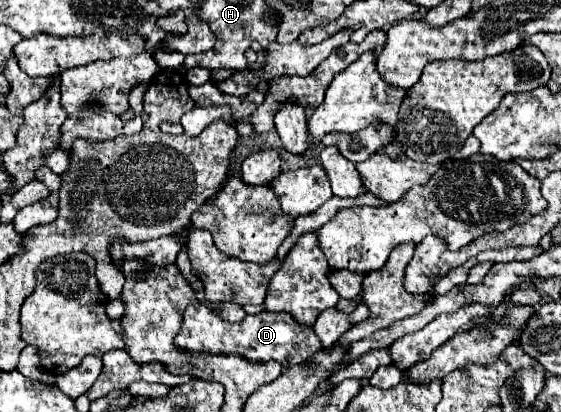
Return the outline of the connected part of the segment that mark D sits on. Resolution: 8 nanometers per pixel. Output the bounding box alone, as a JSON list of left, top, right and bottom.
[174,304,322,368]

